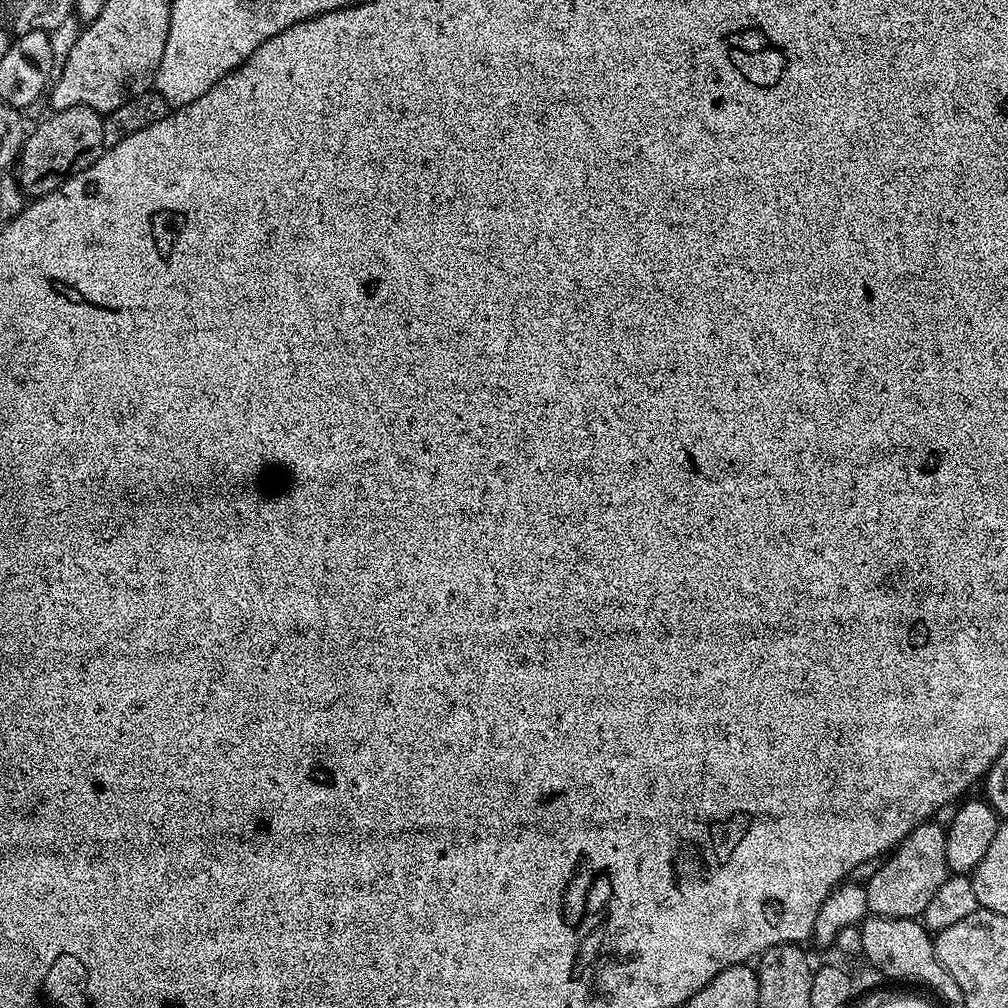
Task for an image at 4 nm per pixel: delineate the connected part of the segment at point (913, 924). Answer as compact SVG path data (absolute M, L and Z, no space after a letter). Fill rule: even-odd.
M869 915L859 925L863 959L868 959L882 975L889 976L892 980L909 980L912 984L925 984L926 987L933 988L946 1003L963 1005L964 999L962 990L958 990L958 982L954 982L954 978L950 978L950 974L942 966L942 962L938 962L933 937L930 932L928 936L927 930L920 923L919 919L888 919L884 916Z

